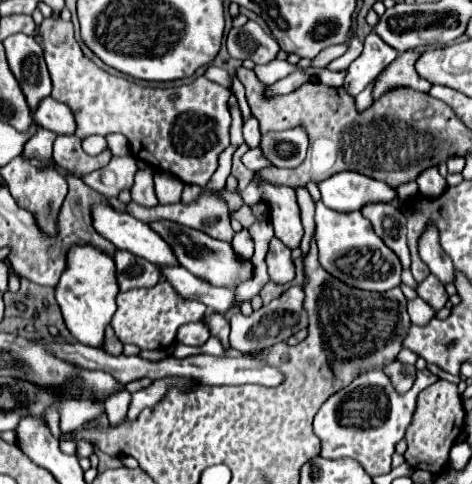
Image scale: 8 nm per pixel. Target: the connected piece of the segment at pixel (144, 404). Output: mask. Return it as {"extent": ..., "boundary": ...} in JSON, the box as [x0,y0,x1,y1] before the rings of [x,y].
{"extent":[128,376,198,418],"boundary":[[[168,376],[162,380],[154,380],[152,386],[134,392],[132,394],[132,402],[130,402],[130,410],[128,410],[128,418],[136,418],[144,408],[150,408],[158,402],[164,400],[164,394],[168,394],[170,388],[178,388],[180,392],[188,392],[192,386],[196,386],[198,382],[192,378],[182,378],[182,376]]]}

